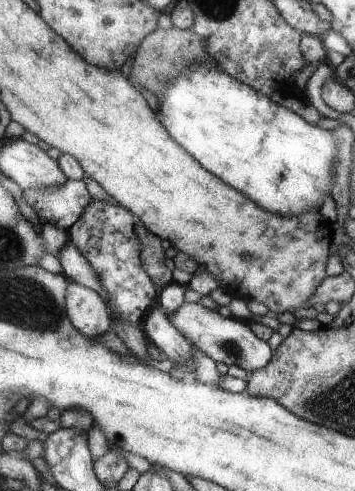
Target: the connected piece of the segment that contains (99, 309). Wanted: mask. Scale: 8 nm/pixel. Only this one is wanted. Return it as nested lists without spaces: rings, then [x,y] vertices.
[[[73,281],[66,288],[66,313],[79,332],[90,339],[105,334],[115,323],[106,299],[95,289]]]

